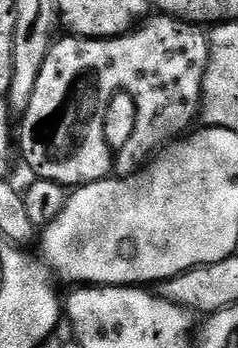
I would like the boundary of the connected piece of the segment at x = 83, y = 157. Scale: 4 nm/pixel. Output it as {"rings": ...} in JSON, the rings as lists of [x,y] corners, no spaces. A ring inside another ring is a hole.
{"rings":[[[154,16],[148,17],[146,21],[142,23],[138,28],[131,31],[129,34],[119,35],[113,38],[81,38],[78,36],[66,36],[54,43],[51,49],[48,50],[45,56],[45,64],[41,64],[41,76],[37,76],[37,88],[33,88],[33,100],[29,100],[29,108],[21,116],[20,124],[17,126],[17,150],[23,153],[23,158],[27,161],[27,166],[32,170],[32,175],[35,178],[48,178],[54,182],[60,182],[62,186],[68,188],[74,188],[77,186],[84,186],[90,182],[96,182],[102,178],[108,177],[112,173],[111,170],[111,157],[113,157],[113,151],[111,145],[105,140],[105,108],[109,104],[109,100],[118,93],[127,93],[132,96],[134,104],[137,105],[137,117],[136,126],[133,127],[132,135],[130,139],[125,143],[124,147],[116,151],[115,154],[115,168],[116,175],[118,177],[127,177],[130,174],[135,173],[139,169],[142,169],[144,164],[156,153],[156,150],[160,147],[161,140],[171,140],[177,135],[184,133],[189,127],[187,127],[195,117],[198,117],[202,107],[202,95],[203,95],[203,80],[204,72],[207,67],[207,61],[209,60],[209,52],[207,51],[209,42],[203,34],[198,25],[184,22],[180,19],[170,16]]]}

